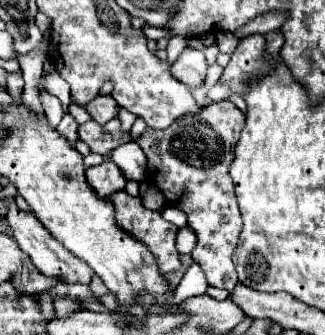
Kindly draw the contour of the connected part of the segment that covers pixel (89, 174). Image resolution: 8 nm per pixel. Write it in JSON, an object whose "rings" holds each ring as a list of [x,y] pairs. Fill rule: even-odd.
{"rings":[[[103,161],[101,165],[89,167],[85,171],[85,177],[89,187],[95,189],[99,197],[107,197],[119,189],[125,189],[127,185],[127,179],[123,177],[121,169],[113,161]]]}

